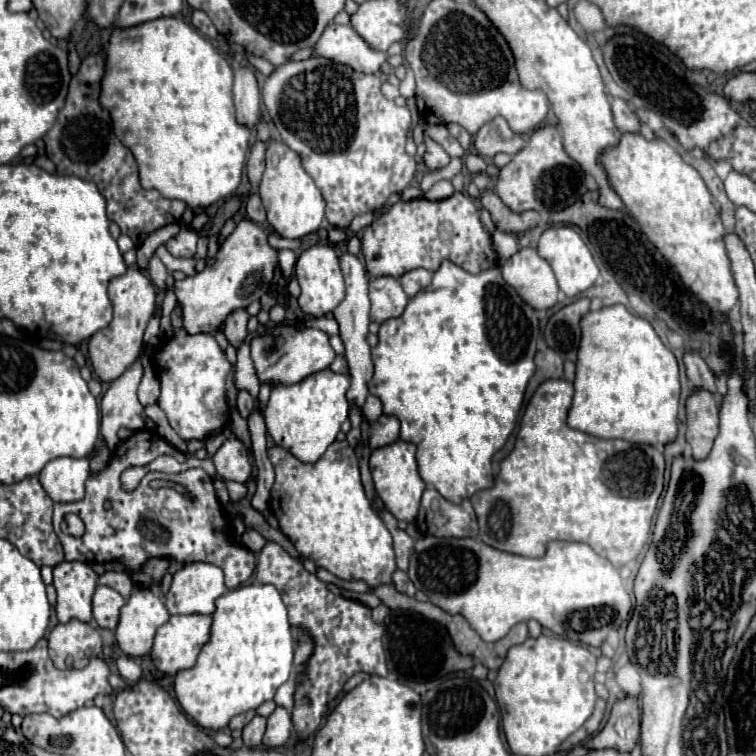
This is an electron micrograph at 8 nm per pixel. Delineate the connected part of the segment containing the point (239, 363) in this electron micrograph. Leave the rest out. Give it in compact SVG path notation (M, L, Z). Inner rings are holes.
M242 342L236 350L236 366L234 366L234 386L238 390L248 390L254 398L258 396L258 388L260 382L256 378L256 372L252 368L252 360L250 360L250 350L248 350L248 342Z

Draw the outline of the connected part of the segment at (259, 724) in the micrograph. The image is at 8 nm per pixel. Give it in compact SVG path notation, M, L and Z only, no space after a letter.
M254 716L254 720L250 724L244 726L242 730L242 740L246 748L256 748L262 744L262 736L266 730L266 718L262 716Z

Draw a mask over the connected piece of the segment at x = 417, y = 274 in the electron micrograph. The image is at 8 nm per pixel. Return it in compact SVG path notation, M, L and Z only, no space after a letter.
M416 268L416 270L410 270L400 276L400 284L410 298L416 296L416 292L420 292L422 288L426 288L430 284L430 280L432 280L432 272L424 270L424 268Z

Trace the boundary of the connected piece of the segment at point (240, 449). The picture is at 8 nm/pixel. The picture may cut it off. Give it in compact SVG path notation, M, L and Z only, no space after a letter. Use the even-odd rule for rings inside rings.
M238 438L224 440L212 460L218 470L218 476L224 480L246 482L252 476L252 460Z

